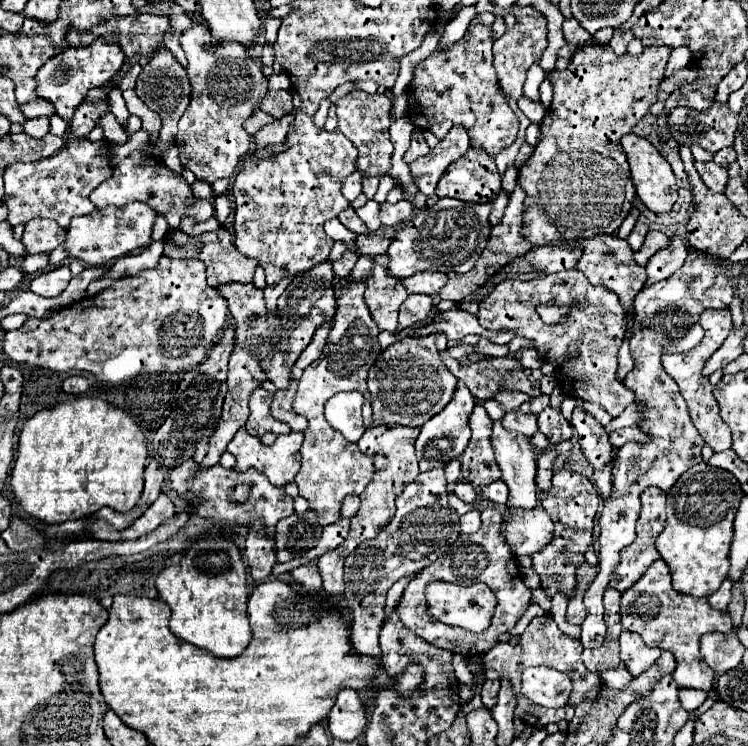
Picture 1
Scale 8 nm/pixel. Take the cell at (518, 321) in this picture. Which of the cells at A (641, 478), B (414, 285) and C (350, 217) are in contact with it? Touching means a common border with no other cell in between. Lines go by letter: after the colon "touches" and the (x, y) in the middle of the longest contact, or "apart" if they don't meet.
A: touches (631, 389)
B: apart
C: apart

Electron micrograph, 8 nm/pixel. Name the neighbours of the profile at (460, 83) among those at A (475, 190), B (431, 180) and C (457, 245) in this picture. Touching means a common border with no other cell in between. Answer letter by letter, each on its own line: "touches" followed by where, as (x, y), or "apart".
A: touches (483, 151)
B: touches (465, 131)
C: apart

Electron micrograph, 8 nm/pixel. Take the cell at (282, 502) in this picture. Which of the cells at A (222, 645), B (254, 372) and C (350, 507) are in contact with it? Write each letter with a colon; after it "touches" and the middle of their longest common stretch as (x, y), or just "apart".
A: touches (226, 523)
B: touches (207, 466)
C: apart

